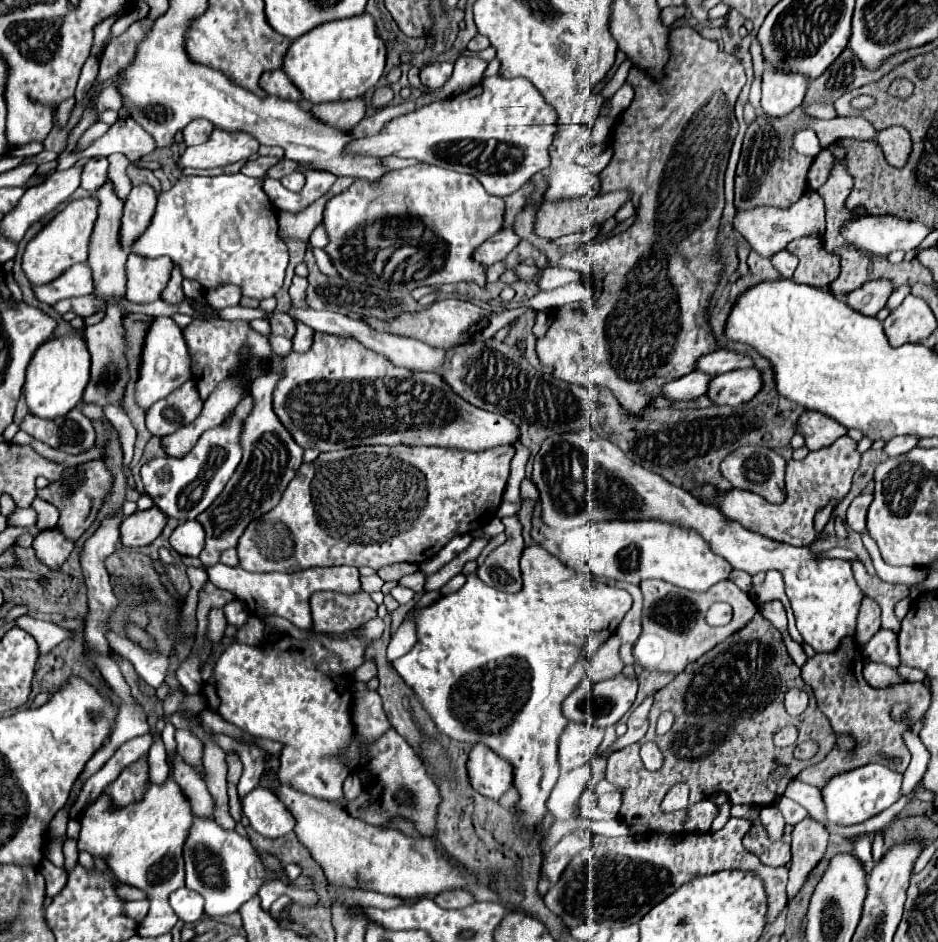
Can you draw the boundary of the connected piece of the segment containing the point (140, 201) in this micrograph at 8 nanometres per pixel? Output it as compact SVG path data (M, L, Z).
M139 185L131 189L129 197L123 203L123 229L119 229L119 233L123 233L125 251L131 249L131 241L135 241L135 237L141 237L143 229L147 229L147 225L151 223L151 217L155 213L155 203L157 195L153 187Z

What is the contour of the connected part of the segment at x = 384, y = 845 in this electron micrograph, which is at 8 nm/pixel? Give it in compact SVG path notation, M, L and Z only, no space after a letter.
M279 785L277 795L297 819L295 833L299 841L309 847L313 859L331 883L373 889L393 897L433 897L445 889L461 889L467 883L467 877L435 853L429 839L417 841L395 829L367 825L345 813L345 809L299 793L287 785Z

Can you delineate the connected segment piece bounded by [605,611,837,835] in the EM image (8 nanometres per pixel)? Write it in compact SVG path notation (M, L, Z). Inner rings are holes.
M757 611L745 629L715 645L715 649L687 665L669 685L655 693L647 735L609 755L605 779L623 789L619 809L621 821L629 825L645 825L649 831L671 835L683 831L687 819L687 809L675 813L663 813L659 809L661 799L675 783L683 781L689 785L689 805L719 791L727 793L731 805L775 805L801 769L819 763L825 753L835 747L835 739L837 735L831 729L831 723L817 709L811 687L805 685L799 667L791 661L781 633ZM791 687L801 687L809 695L809 707L799 717L791 717L783 705L785 693ZM665 711L675 715L675 723L667 735L659 737L655 735L655 723ZM785 725L797 727L799 739L815 739L819 751L811 759L801 761L793 757L795 745L775 747L773 735ZM645 741L655 741L663 753L665 761L659 771L645 769L639 757L639 747ZM777 763L789 765L783 779L771 777Z

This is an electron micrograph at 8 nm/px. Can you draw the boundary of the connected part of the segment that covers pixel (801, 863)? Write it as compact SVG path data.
M805 817L801 823L795 825L791 833L791 865L789 865L789 883L787 883L787 895L789 899L797 895L801 885L805 883L811 869L819 863L819 859L825 853L827 847L827 829L811 819Z

